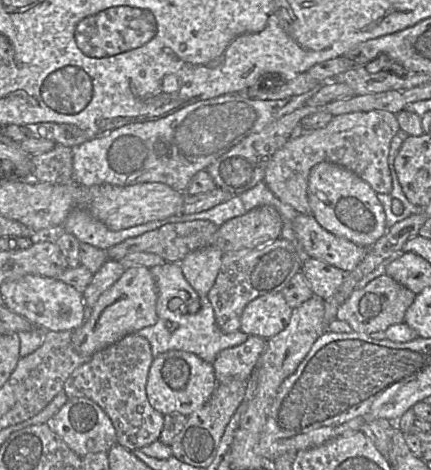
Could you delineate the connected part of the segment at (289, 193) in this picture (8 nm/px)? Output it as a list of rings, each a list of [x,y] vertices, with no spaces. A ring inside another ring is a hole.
[[[388,111],[353,112],[333,116],[332,120],[325,127],[297,138],[290,138],[278,149],[267,165],[263,181],[283,203],[290,205],[299,214],[306,215],[311,214],[308,200],[309,173],[313,166],[321,162],[334,163],[345,167],[368,183],[377,194],[388,194],[392,191],[393,187],[388,155],[391,141],[399,130],[400,126],[396,115]]]

